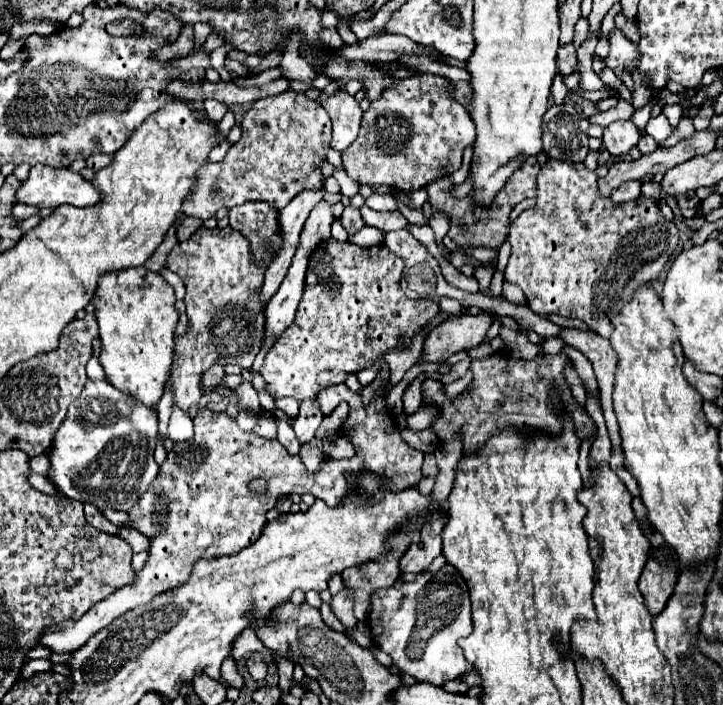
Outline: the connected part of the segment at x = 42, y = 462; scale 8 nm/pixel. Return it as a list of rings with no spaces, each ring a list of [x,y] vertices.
[[[37,455],[37,457],[31,459],[31,469],[35,473],[41,473],[41,475],[47,477],[49,475],[49,469],[51,469],[51,463],[49,463],[49,459],[45,455]]]

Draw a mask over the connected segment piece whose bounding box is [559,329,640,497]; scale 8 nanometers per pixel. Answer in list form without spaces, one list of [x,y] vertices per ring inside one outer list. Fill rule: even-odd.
[[[563,329],[561,335],[559,335],[567,345],[579,349],[591,363],[593,363],[593,369],[595,369],[595,375],[597,375],[597,381],[599,381],[599,393],[601,393],[601,407],[603,407],[603,415],[606,421],[606,426],[609,433],[609,438],[612,444],[612,456],[609,461],[609,465],[618,477],[623,481],[627,489],[629,489],[633,497],[640,496],[640,490],[635,478],[624,467],[624,454],[621,447],[621,437],[619,433],[619,425],[613,409],[612,393],[613,393],[613,377],[615,377],[615,367],[617,367],[617,353],[615,349],[611,349],[609,345],[609,339],[603,339],[601,335],[597,333],[585,333],[585,331],[577,331],[577,329]]]

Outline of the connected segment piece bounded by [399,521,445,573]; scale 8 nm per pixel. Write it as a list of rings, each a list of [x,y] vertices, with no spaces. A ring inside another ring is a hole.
[[[433,521],[433,525],[425,525],[421,529],[421,541],[411,545],[399,559],[401,573],[421,573],[431,561],[441,555],[441,529],[443,521]]]

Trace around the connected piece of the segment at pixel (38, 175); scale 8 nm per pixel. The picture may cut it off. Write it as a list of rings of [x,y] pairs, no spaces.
[[[35,165],[31,167],[27,181],[23,181],[15,197],[19,203],[35,205],[39,209],[55,209],[63,203],[75,207],[91,207],[99,201],[99,191],[71,169]]]

